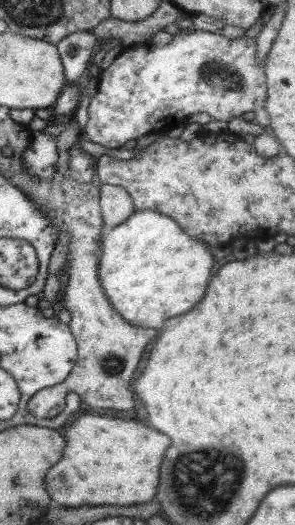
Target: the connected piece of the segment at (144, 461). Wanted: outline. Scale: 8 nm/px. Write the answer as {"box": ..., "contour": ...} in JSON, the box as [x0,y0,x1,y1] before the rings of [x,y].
{"box":[46,415,170,507],"contour":[[[80,415],[66,430],[66,448],[56,466],[46,474],[46,492],[65,507],[130,506],[142,504],[156,496],[160,458],[170,438],[140,422],[120,418]]]}

